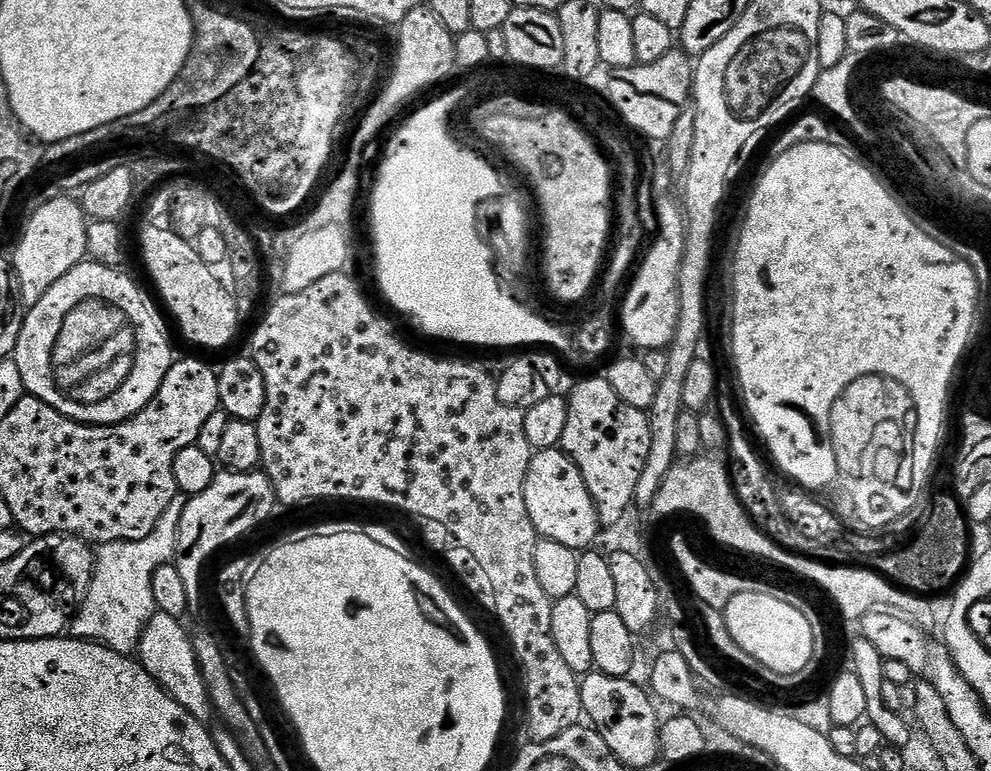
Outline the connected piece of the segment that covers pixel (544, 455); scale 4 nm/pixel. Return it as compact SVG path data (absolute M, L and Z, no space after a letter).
M559 447L547 448L536 452L530 462L530 470L526 470L526 510L530 514L530 522L534 522L537 537L550 542L562 542L562 546L570 546L577 550L588 550L593 547L596 535L602 531L598 518L598 510L594 506L594 498L590 498L590 490L586 490L586 482L582 482L582 474L578 466Z

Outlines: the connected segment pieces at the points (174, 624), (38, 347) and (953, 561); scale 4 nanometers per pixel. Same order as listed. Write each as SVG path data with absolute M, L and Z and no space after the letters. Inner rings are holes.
M156 612L143 630L136 654L143 668L162 685L166 692L192 717L206 724L211 721L210 718L213 719L213 706L193 650L193 637L182 625L181 619Z
M85 262L74 266L70 274L62 274L62 278L58 278L58 282L54 282L54 286L50 286L50 290L42 294L40 301L27 309L28 316L26 312L20 325L14 359L18 366L18 374L22 374L25 393L29 396L37 396L42 402L46 402L63 416L77 420L79 424L120 424L123 420L129 420L152 401L154 394L158 394L166 374L174 363L172 340L168 337L167 326L164 325L165 313L158 307L157 301L155 299L152 301L126 273L127 271L107 268L95 262ZM86 296L102 296L102 304L112 302L114 306L126 310L132 322L136 322L140 330L138 362L136 362L132 378L112 400L100 406L92 406L92 408L66 404L60 398L60 394L54 390L52 378L50 378L50 346L58 334L58 326L64 314L72 306L80 308L80 300Z
M955 495L940 496L924 524L924 529L905 548L900 548L897 552L888 550L883 556L875 557L875 571L913 594L940 592L948 587L951 589L963 577L970 564L968 528L970 529L970 521L965 505Z

